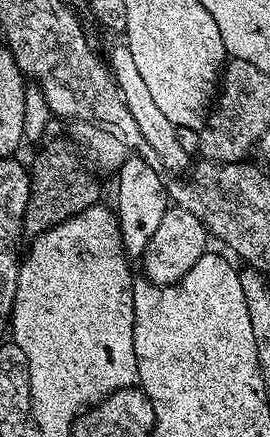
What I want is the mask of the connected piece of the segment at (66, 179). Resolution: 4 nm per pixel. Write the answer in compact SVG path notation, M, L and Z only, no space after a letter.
M70 139L69 141L49 140L32 158L31 164L29 163L31 193L23 215L23 231L31 238L48 232L53 226L65 222L70 216L81 214L87 208L94 208L100 203L98 180L100 177L90 167L83 168L85 160L80 149Z

